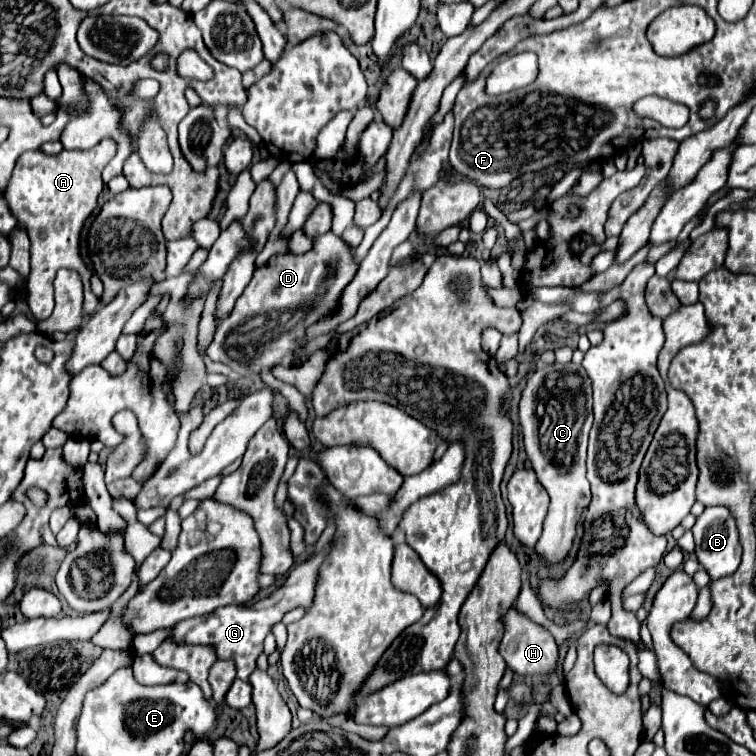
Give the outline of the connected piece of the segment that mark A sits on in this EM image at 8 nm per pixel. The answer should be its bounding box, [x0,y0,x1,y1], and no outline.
[4,137,116,321]

